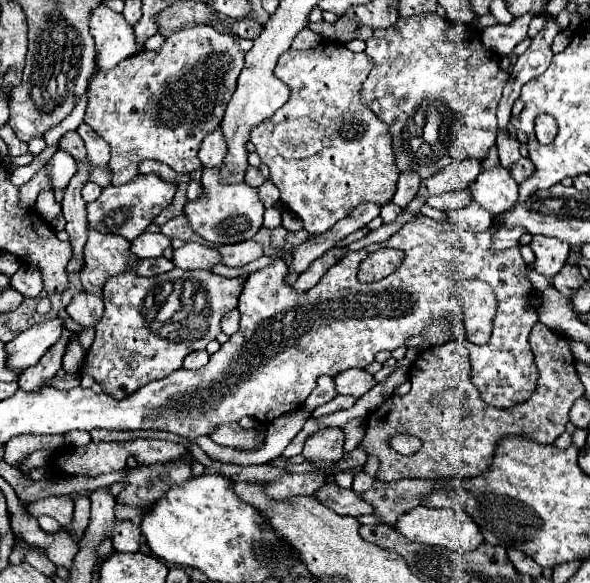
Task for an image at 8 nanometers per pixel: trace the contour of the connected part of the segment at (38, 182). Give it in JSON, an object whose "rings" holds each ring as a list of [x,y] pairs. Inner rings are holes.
{"rings":[[[42,166],[24,186],[20,186],[20,206],[26,210],[34,210],[36,196],[42,190],[52,190],[50,188],[50,176],[46,176],[46,166]]]}

